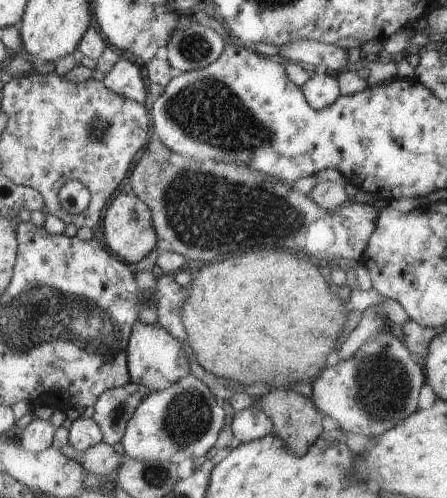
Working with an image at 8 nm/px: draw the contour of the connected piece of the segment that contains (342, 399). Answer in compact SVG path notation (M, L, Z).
M384 328L370 341L362 346L346 360L334 361L319 372L320 375L312 380L312 402L325 416L330 416L338 422L338 426L346 433L363 434L367 437L377 437L383 432L394 428L407 416L418 409L418 394L425 384L426 377L418 363L412 359L410 350L394 334Z

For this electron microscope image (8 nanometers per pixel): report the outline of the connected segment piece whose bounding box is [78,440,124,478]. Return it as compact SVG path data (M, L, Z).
M102 440L85 450L78 462L85 471L101 478L120 466L123 460L124 457L115 452L111 444Z

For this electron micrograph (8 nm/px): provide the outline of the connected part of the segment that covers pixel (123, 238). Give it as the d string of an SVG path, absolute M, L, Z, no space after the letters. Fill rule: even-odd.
M119 193L102 218L106 248L120 260L136 264L157 247L158 237L151 219L151 210L134 193Z

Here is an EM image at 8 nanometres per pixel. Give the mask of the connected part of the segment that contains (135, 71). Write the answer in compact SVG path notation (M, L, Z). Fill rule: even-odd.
M120 59L112 70L105 74L103 83L112 92L144 105L148 89L142 76L143 71L138 66L128 60Z

